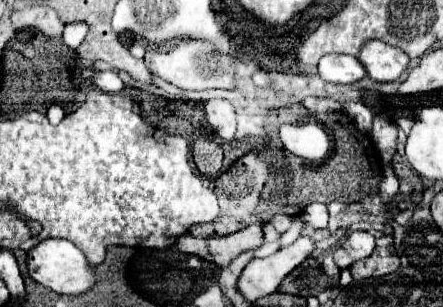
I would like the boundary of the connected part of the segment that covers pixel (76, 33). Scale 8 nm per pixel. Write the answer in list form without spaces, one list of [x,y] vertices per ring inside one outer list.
[[[72,22],[72,24],[66,24],[64,28],[64,34],[62,34],[62,42],[70,48],[78,48],[82,44],[82,40],[86,38],[88,34],[88,24],[86,22]]]

